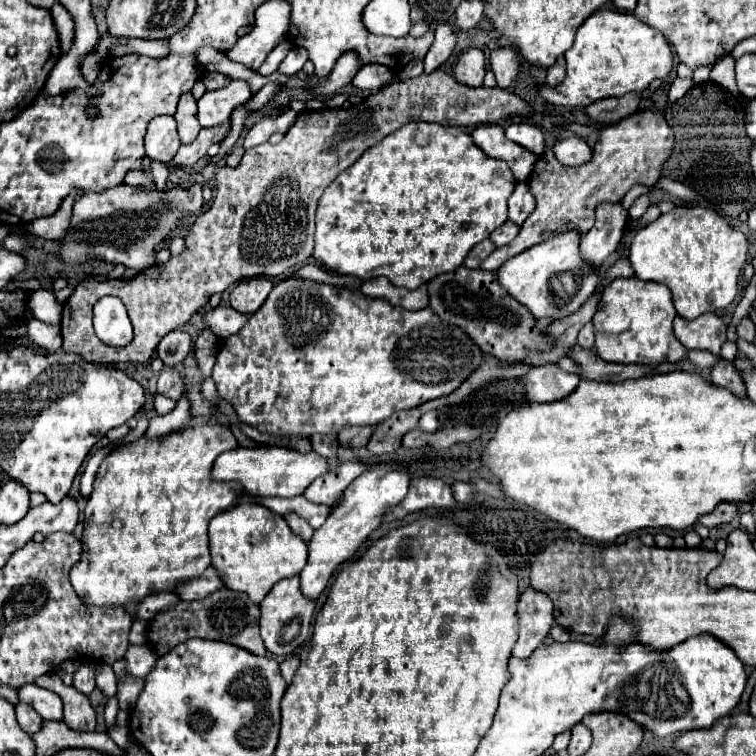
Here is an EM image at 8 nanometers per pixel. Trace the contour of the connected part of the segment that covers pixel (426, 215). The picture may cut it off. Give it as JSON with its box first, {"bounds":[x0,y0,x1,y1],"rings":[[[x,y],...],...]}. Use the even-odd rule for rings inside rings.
{"bounds":[314,121,516,291],"rings":[[[412,121],[382,139],[382,143],[366,149],[350,169],[326,187],[316,211],[314,257],[322,267],[338,275],[354,275],[360,279],[388,277],[394,287],[414,291],[432,277],[458,269],[474,245],[506,223],[508,197],[514,185],[516,181],[508,165],[488,157],[474,145],[466,131]]]}

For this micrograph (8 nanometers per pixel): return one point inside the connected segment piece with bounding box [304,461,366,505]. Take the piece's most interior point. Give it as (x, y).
(327, 489)

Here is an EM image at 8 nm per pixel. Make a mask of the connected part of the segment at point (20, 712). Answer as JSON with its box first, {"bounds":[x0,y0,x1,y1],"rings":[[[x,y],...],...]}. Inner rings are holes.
{"bounds":[16,705,42,735],"rings":[[[16,705],[16,717],[20,727],[28,733],[28,735],[36,735],[38,729],[42,729],[42,717],[38,717],[38,713],[30,707],[30,705]]]}

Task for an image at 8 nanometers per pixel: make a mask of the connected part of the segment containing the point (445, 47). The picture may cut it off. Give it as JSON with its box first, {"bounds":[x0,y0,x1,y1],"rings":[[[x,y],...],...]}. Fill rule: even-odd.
{"bounds":[424,23,456,73],"rings":[[[444,23],[440,27],[436,27],[436,33],[434,33],[434,43],[430,47],[430,51],[426,53],[424,57],[424,71],[430,73],[434,71],[436,67],[440,67],[452,53],[456,45],[456,35],[452,33],[452,25]]]}

